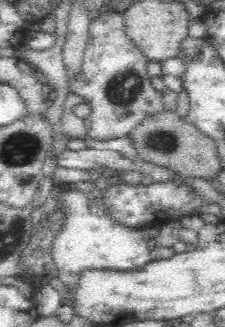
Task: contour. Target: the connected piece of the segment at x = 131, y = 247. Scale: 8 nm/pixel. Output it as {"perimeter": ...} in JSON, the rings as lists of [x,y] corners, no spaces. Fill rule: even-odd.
{"perimeter":[[[72,187],[67,191],[57,205],[64,205],[64,209],[68,213],[68,220],[66,220],[64,230],[54,240],[52,256],[58,265],[58,277],[71,292],[80,290],[80,282],[82,282],[82,276],[86,270],[138,272],[153,261],[148,241],[140,236],[136,228],[128,227],[113,220],[112,216],[106,215],[97,205],[91,203],[91,198],[80,193],[77,187]]]}

